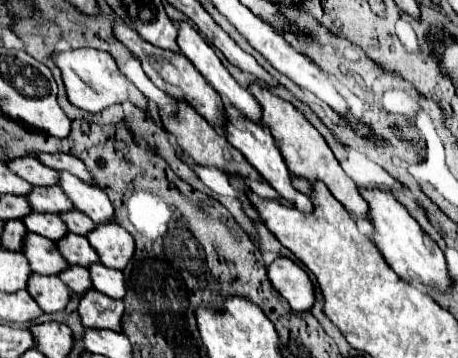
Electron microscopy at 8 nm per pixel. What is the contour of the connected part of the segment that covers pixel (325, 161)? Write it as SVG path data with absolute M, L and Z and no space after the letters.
M251 82L249 86L249 92L257 98L257 102L261 104L263 108L263 116L261 116L261 124L265 126L265 130L271 132L273 140L277 142L277 148L281 150L283 154L283 160L289 168L291 174L295 176L301 176L309 182L315 182L315 180L321 180L329 192L351 212L355 212L357 216L365 216L367 218L367 204L363 200L363 196L359 194L357 190L357 184L343 172L343 168L339 166L337 158L333 156L331 148L327 146L325 138L309 124L309 120L287 100L271 94L267 88L263 88L261 84L257 82Z

